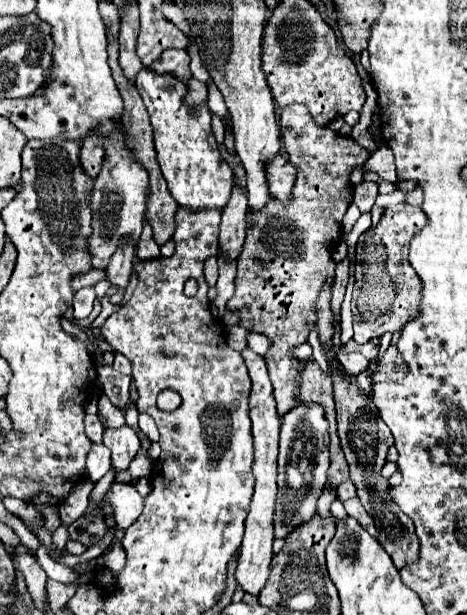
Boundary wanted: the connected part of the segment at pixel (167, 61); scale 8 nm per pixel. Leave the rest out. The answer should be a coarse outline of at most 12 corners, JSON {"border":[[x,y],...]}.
{"border":[[165,49],[151,65],[157,73],[193,79],[185,49]]}

